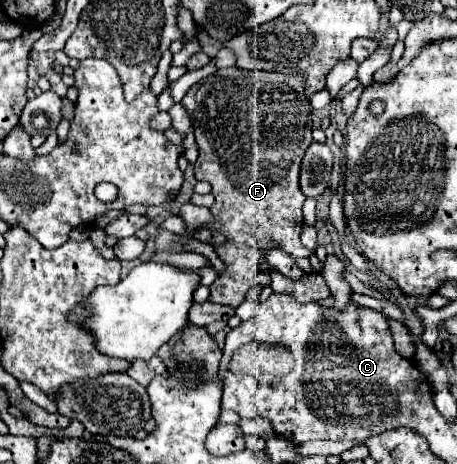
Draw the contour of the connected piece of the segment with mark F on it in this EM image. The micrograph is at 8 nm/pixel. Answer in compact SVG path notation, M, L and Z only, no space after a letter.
M223 68L223 70L217 70L215 74L211 74L209 78L205 80L199 80L197 84L193 84L187 94L183 96L181 104L183 108L187 110L191 122L193 122L193 132L195 132L195 140L197 140L197 146L199 146L199 158L197 162L193 164L195 168L195 178L197 180L207 180L213 190L211 194L215 196L215 204L209 208L211 214L213 214L213 222L205 224L203 228L209 228L213 232L221 232L225 236L225 242L221 244L215 244L215 252L217 256L221 258L221 262L225 264L225 274L219 274L217 280L209 286L211 288L211 296L209 296L209 302L215 302L215 304L223 304L223 306L231 306L231 308L237 308L243 300L245 300L245 294L249 288L253 288L257 282L255 282L255 276L259 274L261 270L261 264L265 262L263 254L267 250L273 250L273 248L279 248L291 256L297 256L297 258L309 258L311 256L311 250L307 250L301 240L299 240L299 234L301 234L301 228L303 228L303 214L301 214L301 206L305 202L305 194L301 192L299 188L299 170L301 170L301 160L305 156L305 150L309 148L309 144L313 142L311 138L311 106L309 106L309 100L307 96L303 94L303 78L305 76L287 76L287 74L273 74L273 72L245 72L241 68Z

